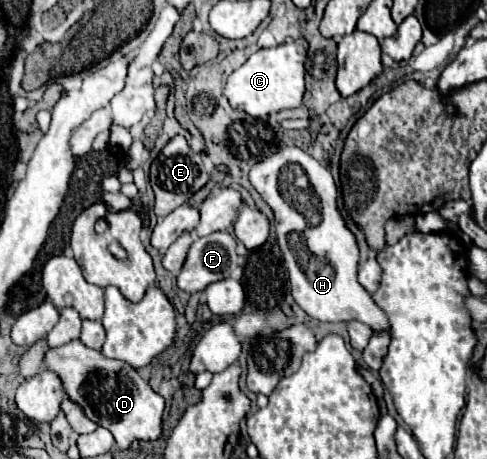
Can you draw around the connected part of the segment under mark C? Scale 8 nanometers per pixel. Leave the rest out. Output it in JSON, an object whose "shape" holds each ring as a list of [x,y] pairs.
{"shape":[[[306,40],[278,44],[274,48],[260,48],[254,52],[240,68],[236,68],[226,82],[224,96],[230,106],[242,110],[254,118],[264,118],[272,112],[280,112],[286,108],[298,108],[304,96],[304,60],[308,52]]]}

